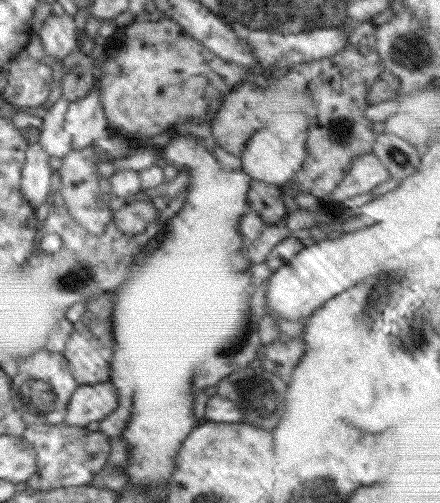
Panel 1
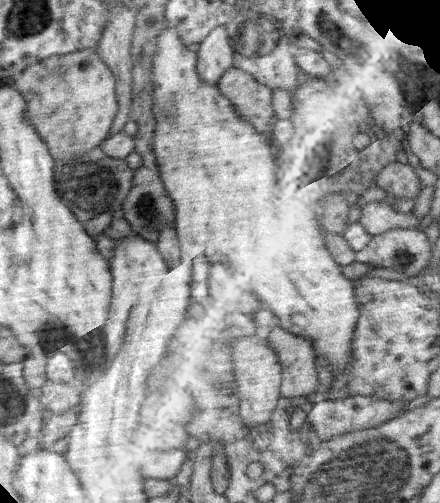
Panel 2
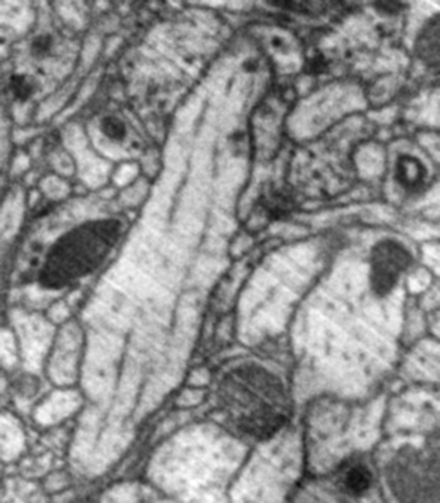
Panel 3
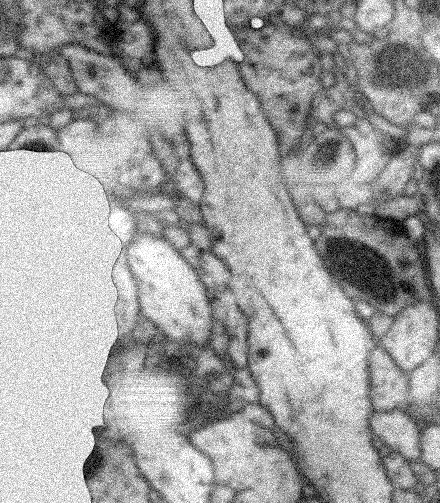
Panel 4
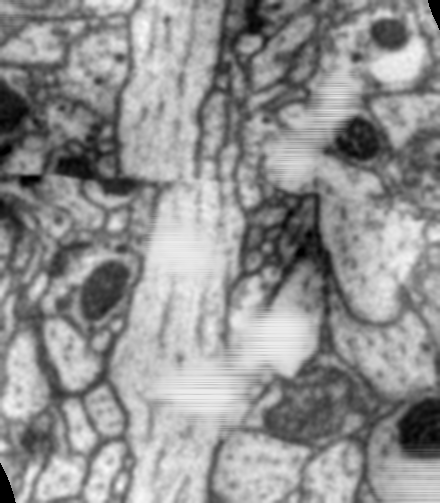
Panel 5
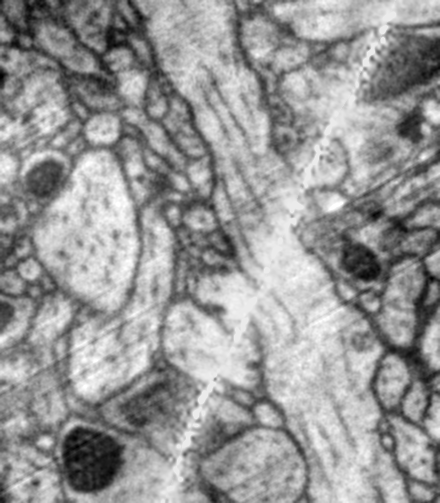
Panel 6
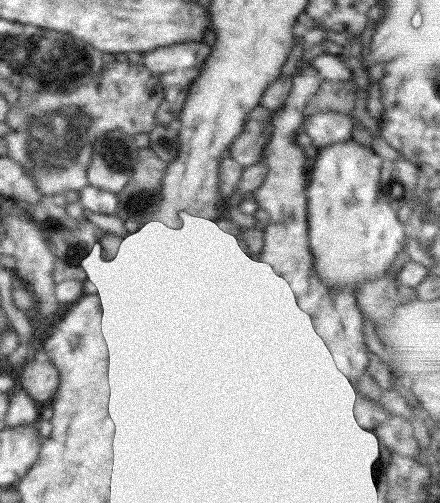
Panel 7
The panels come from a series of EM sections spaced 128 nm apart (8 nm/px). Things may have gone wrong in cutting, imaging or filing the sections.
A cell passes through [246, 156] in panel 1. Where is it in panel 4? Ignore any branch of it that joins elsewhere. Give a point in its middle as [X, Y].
[105, 78]

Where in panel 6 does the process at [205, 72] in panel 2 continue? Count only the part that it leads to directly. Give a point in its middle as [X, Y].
[417, 455]

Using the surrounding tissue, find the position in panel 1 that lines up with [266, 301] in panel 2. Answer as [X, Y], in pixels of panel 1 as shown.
[252, 192]

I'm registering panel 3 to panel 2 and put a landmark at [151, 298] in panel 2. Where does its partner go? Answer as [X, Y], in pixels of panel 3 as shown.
[306, 270]

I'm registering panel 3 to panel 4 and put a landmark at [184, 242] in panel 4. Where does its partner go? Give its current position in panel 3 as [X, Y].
[253, 259]

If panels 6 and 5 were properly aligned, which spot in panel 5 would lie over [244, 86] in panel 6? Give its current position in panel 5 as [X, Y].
[139, 101]

